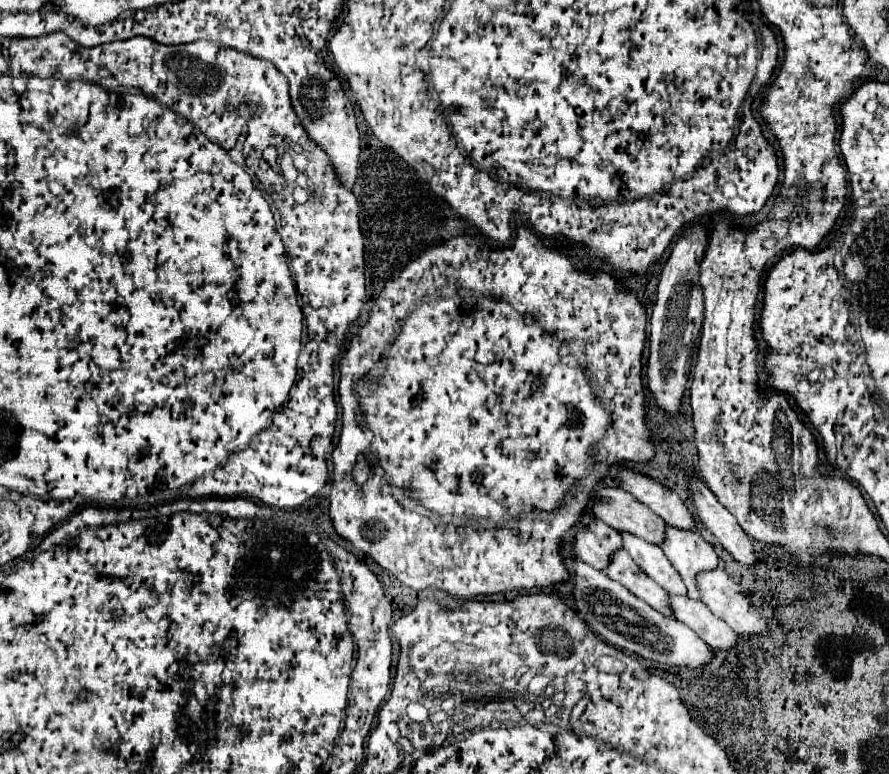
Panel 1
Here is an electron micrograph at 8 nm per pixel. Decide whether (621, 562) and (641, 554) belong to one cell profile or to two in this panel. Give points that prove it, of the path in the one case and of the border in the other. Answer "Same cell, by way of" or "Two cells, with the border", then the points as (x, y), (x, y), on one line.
Two cells, with the border (623, 549), (630, 554), (632, 560), (656, 584), (662, 586), (671, 595)

